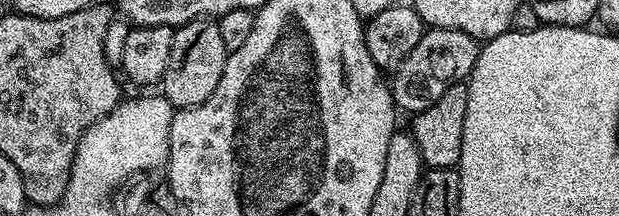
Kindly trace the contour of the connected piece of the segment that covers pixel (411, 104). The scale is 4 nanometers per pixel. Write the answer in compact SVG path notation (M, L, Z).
M426 29L419 44L415 44L415 48L411 48L409 55L392 71L393 105L398 111L410 110L410 115L416 116L419 111L431 108L431 104L435 104L435 100L439 100L449 86L465 82L478 61L478 39L467 36L467 32Z

